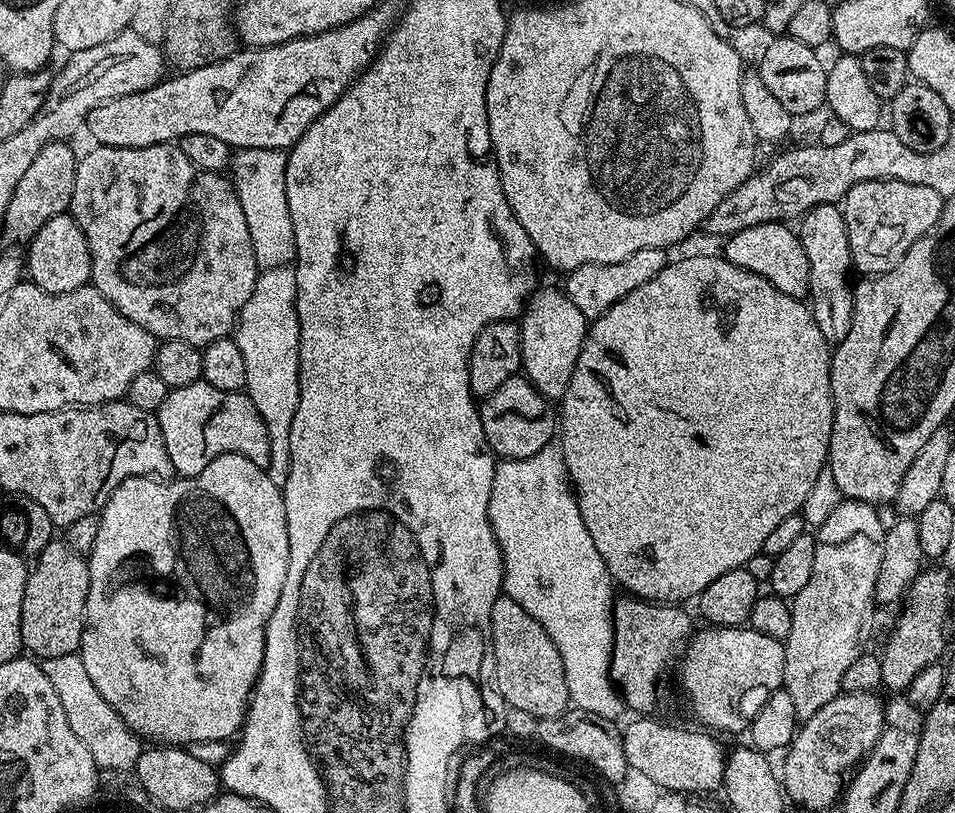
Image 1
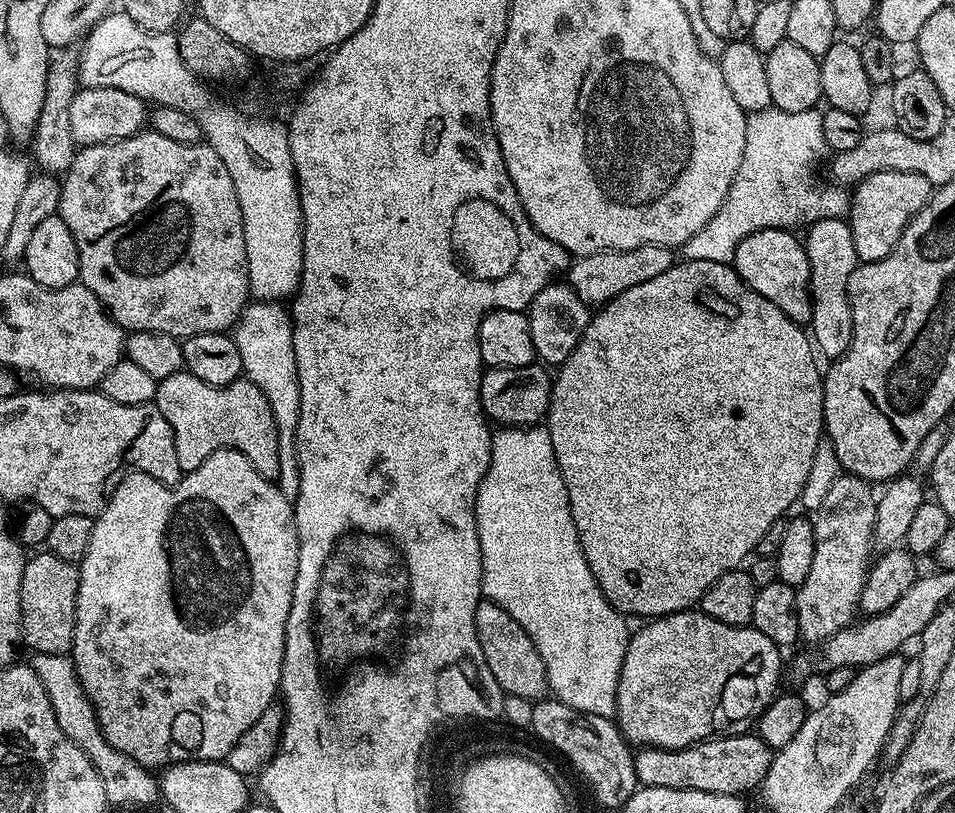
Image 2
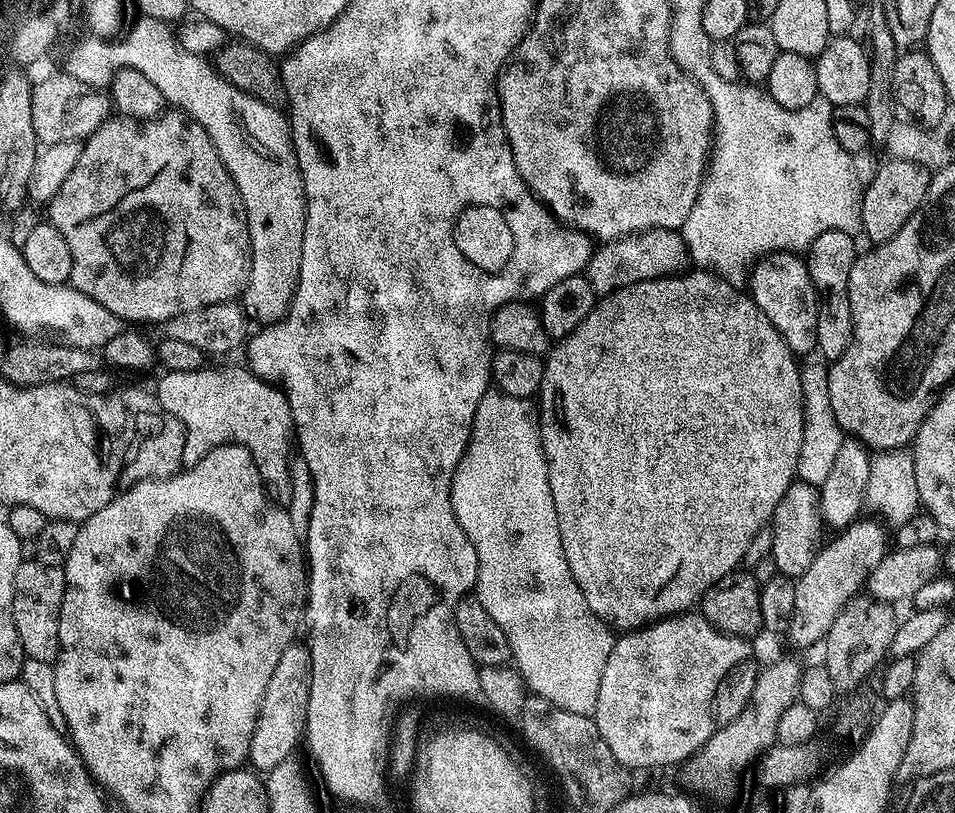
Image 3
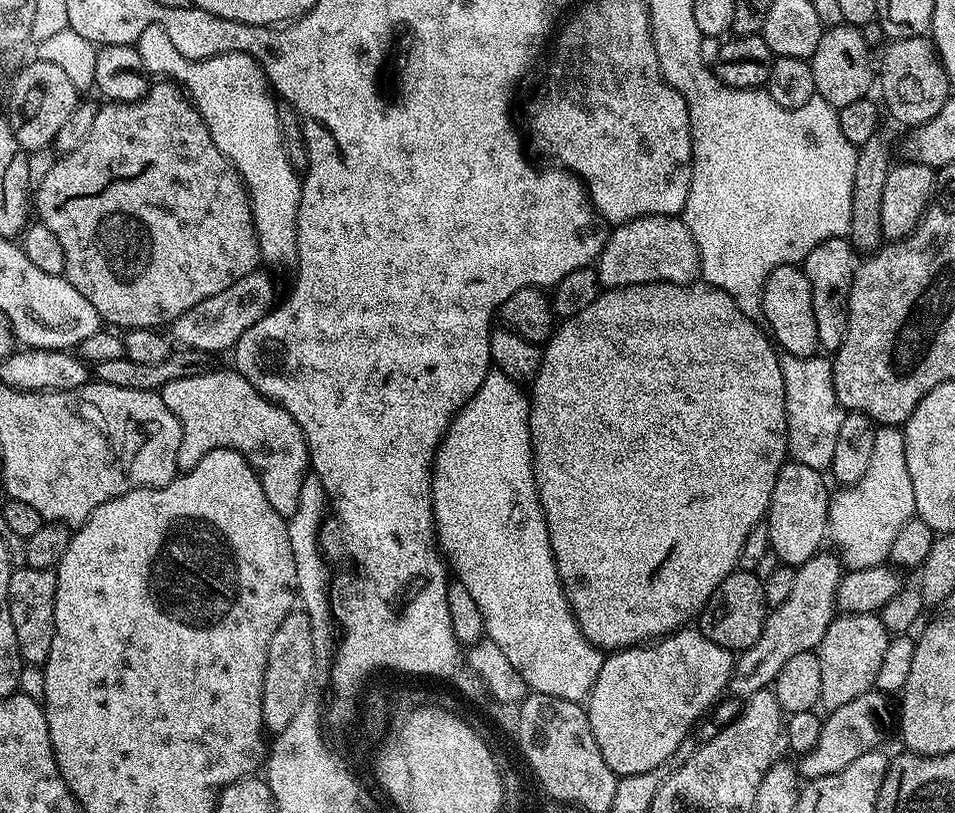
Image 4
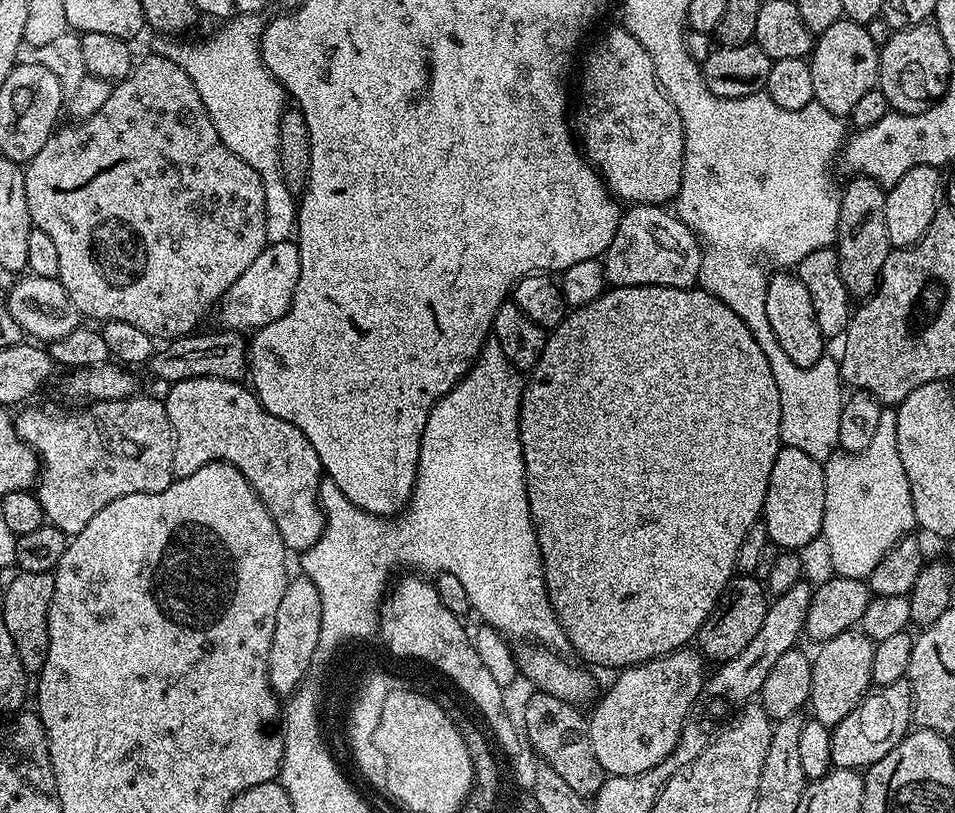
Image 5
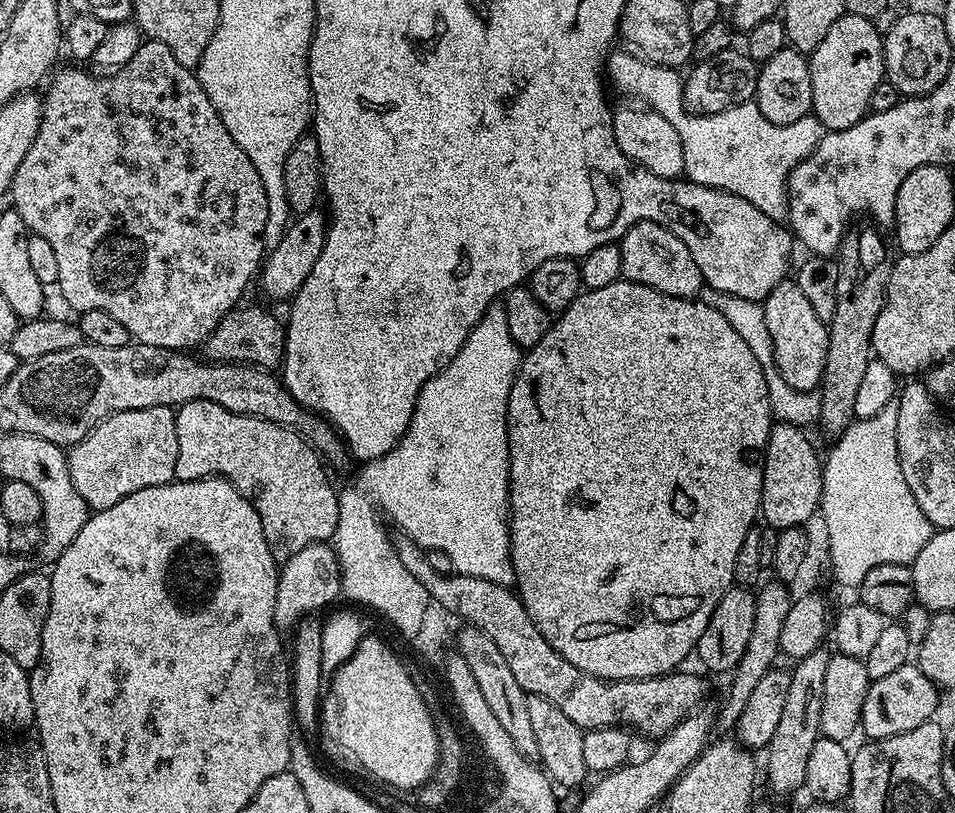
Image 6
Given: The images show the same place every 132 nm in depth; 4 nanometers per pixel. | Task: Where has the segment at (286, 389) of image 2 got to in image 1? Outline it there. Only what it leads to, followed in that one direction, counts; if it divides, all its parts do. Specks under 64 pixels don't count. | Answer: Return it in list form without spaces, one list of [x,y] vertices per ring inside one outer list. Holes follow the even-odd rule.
[[[295,267],[265,268],[257,275],[254,290],[236,318],[234,339],[246,362],[246,395],[254,402],[258,414],[262,414],[266,434],[270,438],[270,466],[266,471],[270,482],[283,489],[290,470],[290,426],[294,422],[300,397],[300,323],[296,313]]]

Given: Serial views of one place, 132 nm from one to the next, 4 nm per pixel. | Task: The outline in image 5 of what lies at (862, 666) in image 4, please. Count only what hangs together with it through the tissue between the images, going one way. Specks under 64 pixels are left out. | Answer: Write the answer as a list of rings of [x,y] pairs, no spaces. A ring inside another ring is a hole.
[[[848,628],[842,634],[834,634],[834,638],[823,641],[820,648],[811,657],[812,681],[810,682],[810,694],[808,704],[812,712],[811,719],[822,722],[829,728],[835,728],[854,706],[860,704],[861,698],[873,687],[870,674],[870,662],[874,662],[874,650],[876,645],[873,640],[856,628]]]

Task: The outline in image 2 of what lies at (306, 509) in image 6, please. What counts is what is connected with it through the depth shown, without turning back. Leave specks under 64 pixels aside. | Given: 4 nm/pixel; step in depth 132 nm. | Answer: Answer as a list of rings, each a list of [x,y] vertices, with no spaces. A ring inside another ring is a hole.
[[[181,370],[157,383],[154,403],[166,422],[170,422],[181,473],[202,466],[205,458],[219,448],[232,448],[241,452],[262,478],[275,481],[279,477],[278,430],[274,426],[274,414],[270,402],[266,402],[266,394],[248,379],[241,378],[219,388]]]

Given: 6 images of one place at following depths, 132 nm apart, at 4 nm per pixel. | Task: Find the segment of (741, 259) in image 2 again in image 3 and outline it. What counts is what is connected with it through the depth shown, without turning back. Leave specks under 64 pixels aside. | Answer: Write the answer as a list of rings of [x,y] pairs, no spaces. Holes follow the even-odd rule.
[[[769,252],[760,257],[752,265],[746,288],[758,310],[762,310],[762,314],[766,314],[770,322],[774,322],[774,330],[782,334],[782,338],[797,357],[803,358],[807,352],[817,351],[820,301],[808,273],[808,265],[797,253]]]

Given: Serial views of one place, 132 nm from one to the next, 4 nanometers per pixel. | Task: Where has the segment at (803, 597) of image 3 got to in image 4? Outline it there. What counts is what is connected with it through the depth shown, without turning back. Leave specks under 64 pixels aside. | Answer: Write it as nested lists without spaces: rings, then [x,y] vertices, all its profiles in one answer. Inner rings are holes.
[[[827,550],[817,552],[799,565],[794,586],[790,589],[790,598],[769,611],[758,642],[739,653],[732,670],[730,692],[739,698],[747,698],[758,690],[775,685],[778,670],[786,666],[789,658],[794,658],[794,654],[819,649],[830,622],[838,612],[836,591],[839,590],[841,577],[841,557],[831,556]]]

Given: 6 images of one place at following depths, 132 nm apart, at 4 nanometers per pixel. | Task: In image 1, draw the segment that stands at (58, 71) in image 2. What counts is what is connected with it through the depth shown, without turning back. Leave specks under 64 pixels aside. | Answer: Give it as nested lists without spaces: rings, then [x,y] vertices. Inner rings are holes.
[[[67,141],[47,143],[34,161],[30,162],[30,167],[18,182],[2,218],[4,236],[12,243],[9,245],[18,246],[16,244],[20,242],[26,244],[46,221],[63,215],[71,207],[78,154],[70,145]]]

